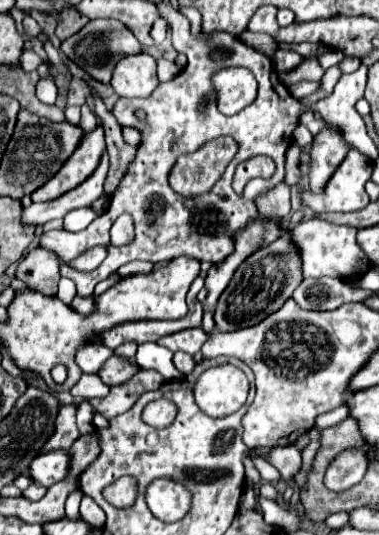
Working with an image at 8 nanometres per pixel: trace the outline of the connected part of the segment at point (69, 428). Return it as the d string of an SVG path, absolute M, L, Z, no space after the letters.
M64 405L58 415L56 431L46 441L42 451L46 453L50 449L70 449L78 437L80 437L80 431L76 427L76 405Z

